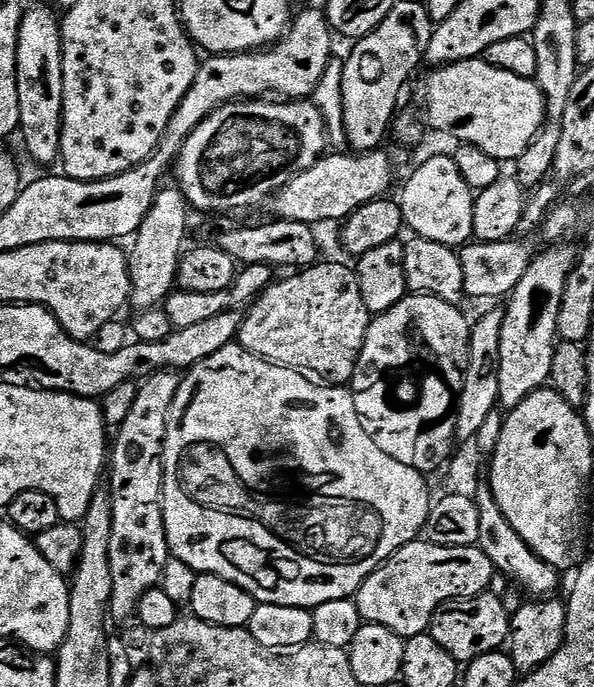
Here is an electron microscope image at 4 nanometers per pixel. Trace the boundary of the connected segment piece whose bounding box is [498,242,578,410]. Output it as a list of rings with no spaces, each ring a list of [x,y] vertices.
[[[556,242],[544,253],[533,255],[522,280],[507,297],[508,308],[503,309],[502,367],[498,373],[499,407],[511,410],[526,397],[545,387],[552,378],[554,350],[558,343],[558,314],[566,294],[566,282],[576,269],[577,249],[568,242]]]

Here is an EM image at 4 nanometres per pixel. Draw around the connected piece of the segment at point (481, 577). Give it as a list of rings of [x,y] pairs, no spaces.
[[[417,538],[411,544],[399,548],[387,562],[379,564],[366,578],[366,582],[362,582],[354,599],[363,623],[386,626],[386,630],[394,630],[394,634],[405,638],[422,636],[431,629],[432,619],[440,604],[482,595],[493,587],[492,576],[494,577],[494,569],[490,558],[486,558],[479,546],[447,548],[430,544],[427,539]]]

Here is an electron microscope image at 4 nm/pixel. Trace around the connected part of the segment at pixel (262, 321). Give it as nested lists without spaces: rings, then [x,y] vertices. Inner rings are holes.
[[[324,263],[297,271],[297,276],[277,279],[256,297],[243,313],[238,343],[271,364],[295,368],[332,386],[348,386],[366,342],[370,313],[362,302],[355,271],[349,265]]]

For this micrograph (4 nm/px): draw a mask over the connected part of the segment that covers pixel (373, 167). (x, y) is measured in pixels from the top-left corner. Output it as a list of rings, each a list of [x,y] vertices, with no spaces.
[[[384,150],[347,155],[331,156],[331,154],[325,154],[314,166],[310,166],[310,170],[295,176],[286,187],[280,189],[276,194],[274,198],[275,215],[282,220],[293,220],[294,222],[319,226],[319,224],[326,223],[327,220],[343,222],[348,219],[351,212],[366,206],[366,202],[387,197],[389,195],[388,187],[392,184],[392,160],[384,153]]]

